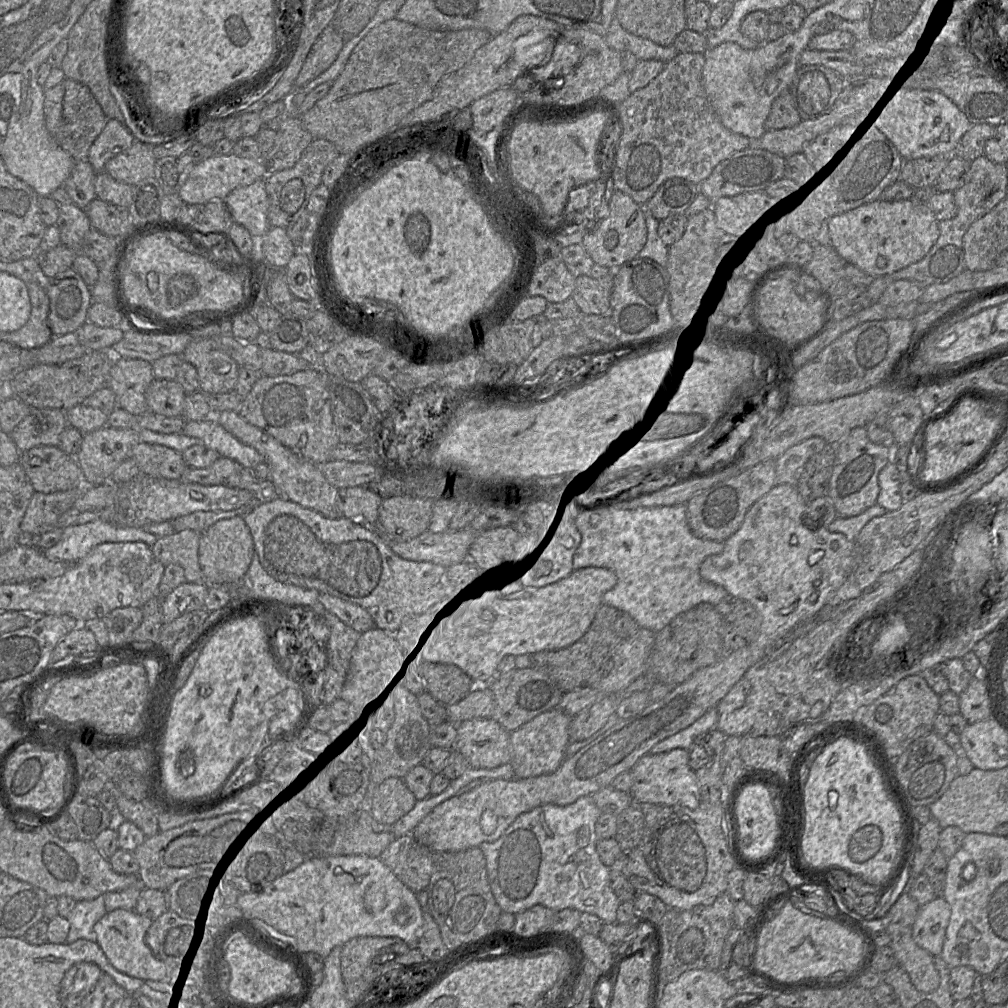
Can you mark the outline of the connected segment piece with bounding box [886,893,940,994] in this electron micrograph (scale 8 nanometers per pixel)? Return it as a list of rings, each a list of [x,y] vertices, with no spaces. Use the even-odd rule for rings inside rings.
[[[903,893],[888,911],[886,932],[891,938],[890,947],[900,966],[909,975],[914,987],[925,994],[934,992],[940,984],[939,972],[936,969],[934,956],[917,945],[913,938],[913,925],[919,911],[919,904],[908,894]]]

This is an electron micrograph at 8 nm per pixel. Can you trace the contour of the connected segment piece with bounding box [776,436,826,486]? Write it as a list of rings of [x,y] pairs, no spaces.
[[[809,436],[790,446],[776,459],[776,482],[795,483],[796,486],[808,459],[821,451],[825,445],[824,438]]]

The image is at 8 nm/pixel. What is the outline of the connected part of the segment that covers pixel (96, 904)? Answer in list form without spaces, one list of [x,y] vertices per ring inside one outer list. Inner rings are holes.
[[[103,895],[94,899],[76,901],[75,907],[66,917],[70,928],[64,943],[69,944],[78,939],[95,942],[96,934],[93,926],[106,912]]]

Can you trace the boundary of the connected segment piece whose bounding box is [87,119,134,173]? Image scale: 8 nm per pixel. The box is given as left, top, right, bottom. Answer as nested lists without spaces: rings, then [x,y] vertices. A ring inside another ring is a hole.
[[[109,119],[89,148],[87,161],[95,173],[102,172],[108,160],[127,149],[134,141],[132,133],[117,119]]]

